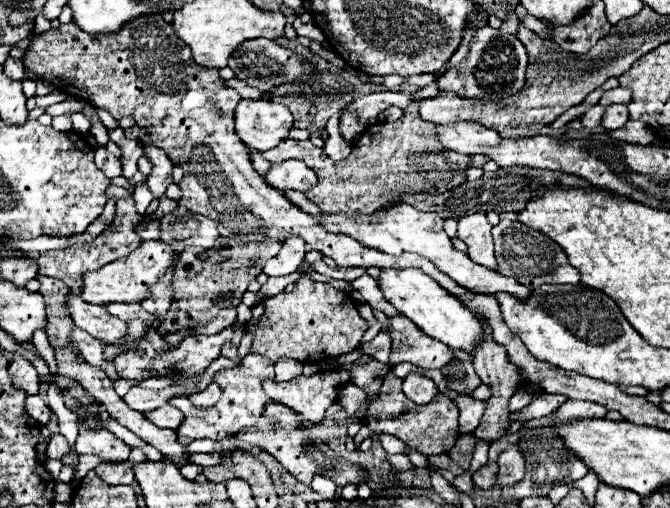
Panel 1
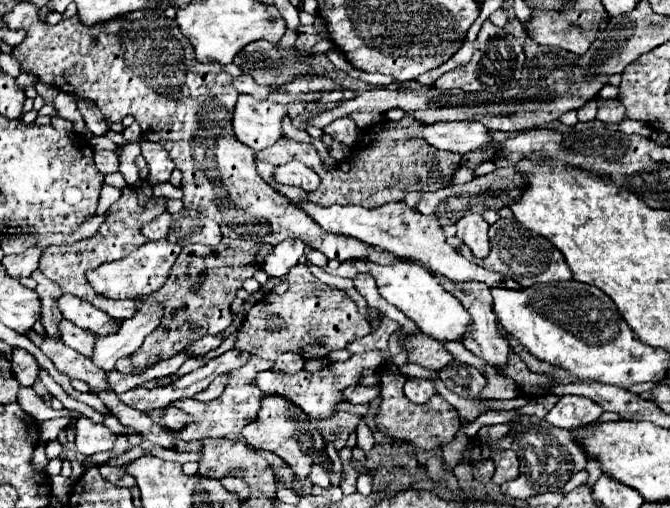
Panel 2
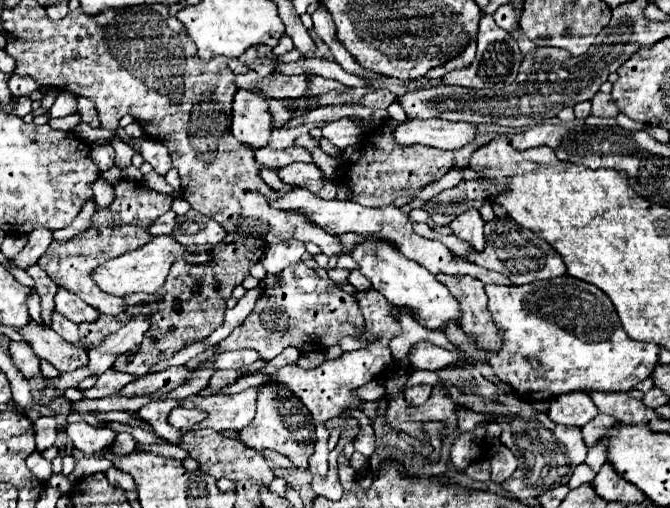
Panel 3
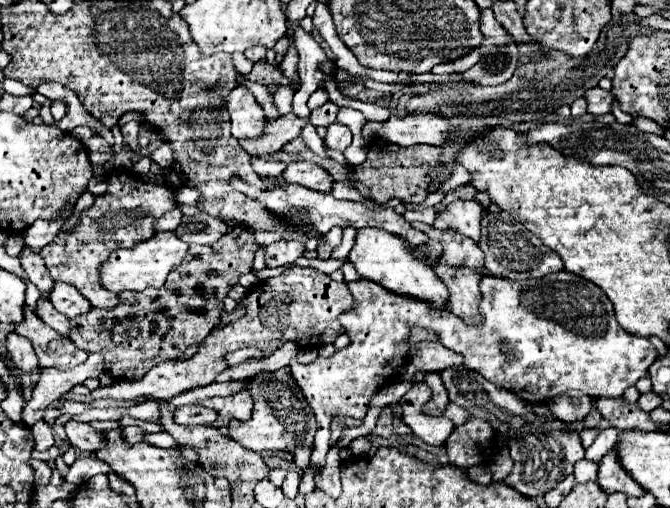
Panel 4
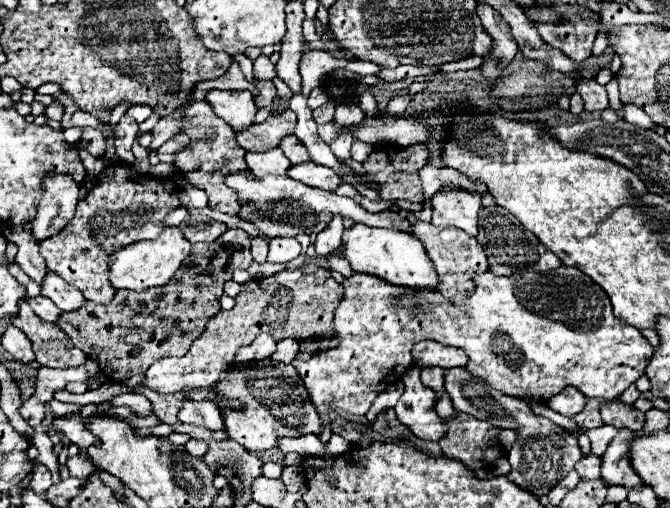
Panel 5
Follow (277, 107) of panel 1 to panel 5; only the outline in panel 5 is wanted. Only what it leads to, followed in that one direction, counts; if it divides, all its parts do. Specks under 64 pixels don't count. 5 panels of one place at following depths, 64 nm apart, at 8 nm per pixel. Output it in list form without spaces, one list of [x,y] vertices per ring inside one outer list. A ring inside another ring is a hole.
[[[212,90],[208,92],[206,100],[210,102],[210,106],[214,108],[216,116],[220,116],[222,120],[226,120],[234,132],[242,132],[246,128],[250,128],[252,124],[256,124],[256,104],[254,104],[254,96],[244,90],[244,92],[224,92],[224,90]]]

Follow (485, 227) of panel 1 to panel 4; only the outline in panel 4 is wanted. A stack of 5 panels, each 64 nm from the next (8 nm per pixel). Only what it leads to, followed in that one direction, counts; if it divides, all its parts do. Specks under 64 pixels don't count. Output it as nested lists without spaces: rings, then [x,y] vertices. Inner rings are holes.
[[[458,200],[450,206],[446,206],[440,214],[436,214],[434,228],[438,230],[454,230],[462,236],[472,238],[476,244],[480,242],[480,220],[482,220],[482,208],[474,200]]]

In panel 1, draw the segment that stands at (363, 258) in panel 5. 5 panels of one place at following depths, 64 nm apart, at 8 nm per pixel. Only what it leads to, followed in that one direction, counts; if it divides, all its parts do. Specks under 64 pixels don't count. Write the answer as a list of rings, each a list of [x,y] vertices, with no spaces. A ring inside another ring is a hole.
[[[386,268],[380,274],[380,290],[384,298],[406,318],[414,320],[416,326],[426,332],[428,336],[444,342],[446,346],[454,350],[464,350],[472,354],[476,344],[484,338],[482,324],[476,320],[472,312],[468,312],[462,302],[448,294],[440,284],[436,284],[430,276],[426,276],[422,270],[416,268],[404,268],[404,270],[392,270]]]

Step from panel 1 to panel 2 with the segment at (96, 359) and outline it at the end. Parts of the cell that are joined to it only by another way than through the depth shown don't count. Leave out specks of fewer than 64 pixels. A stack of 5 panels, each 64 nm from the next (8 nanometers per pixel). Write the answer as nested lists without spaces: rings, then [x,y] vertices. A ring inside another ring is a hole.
[[[64,320],[60,324],[60,334],[62,334],[62,342],[74,350],[78,350],[80,354],[92,358],[94,354],[94,344],[96,344],[96,336],[82,330],[82,328],[76,328],[72,322]]]

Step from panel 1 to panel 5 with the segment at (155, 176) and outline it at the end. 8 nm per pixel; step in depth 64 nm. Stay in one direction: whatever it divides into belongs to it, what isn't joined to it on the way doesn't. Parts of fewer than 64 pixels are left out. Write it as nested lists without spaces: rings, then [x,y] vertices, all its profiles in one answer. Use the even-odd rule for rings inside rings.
[[[176,134],[176,136],[174,136],[174,138],[170,138],[168,142],[164,142],[164,144],[156,150],[156,154],[158,154],[160,162],[168,162],[168,164],[172,164],[172,162],[174,162],[176,152],[178,152],[178,150],[182,150],[184,146],[188,146],[188,142],[190,142],[190,138],[188,138],[186,134]]]

